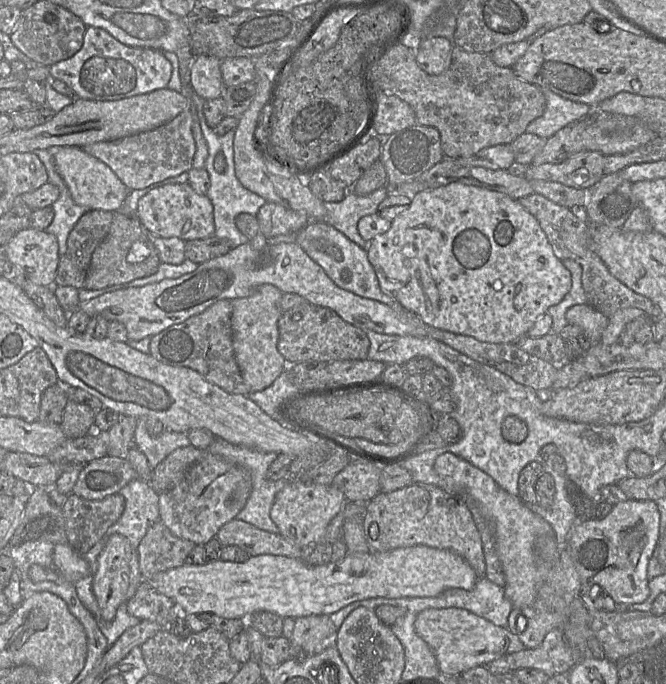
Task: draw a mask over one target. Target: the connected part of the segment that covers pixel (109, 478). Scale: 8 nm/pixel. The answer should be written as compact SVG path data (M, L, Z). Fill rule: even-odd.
M104 456L85 464L72 493L86 500L102 500L119 493L137 473L127 459Z

